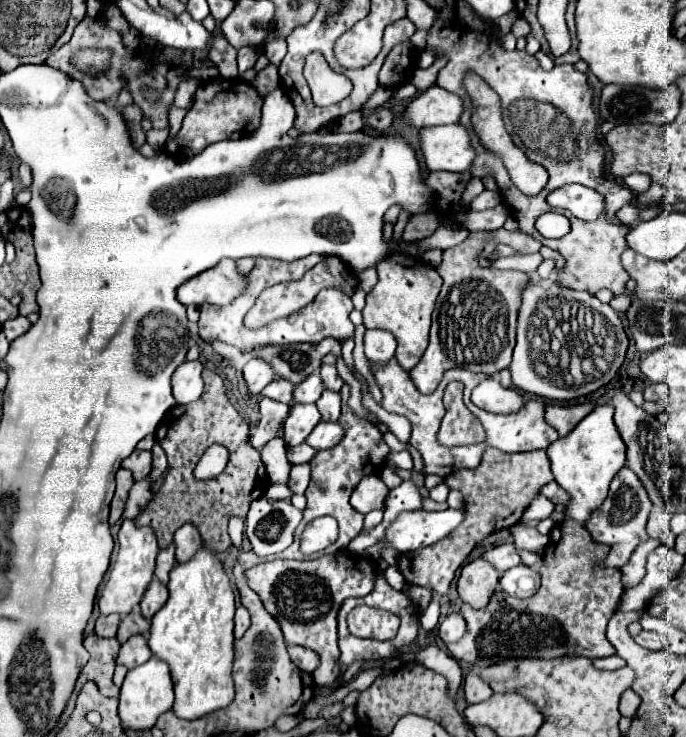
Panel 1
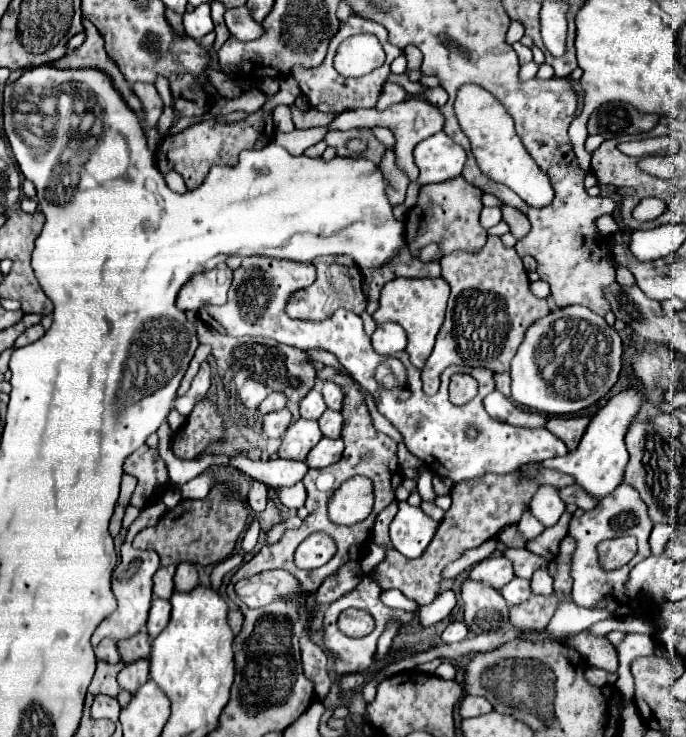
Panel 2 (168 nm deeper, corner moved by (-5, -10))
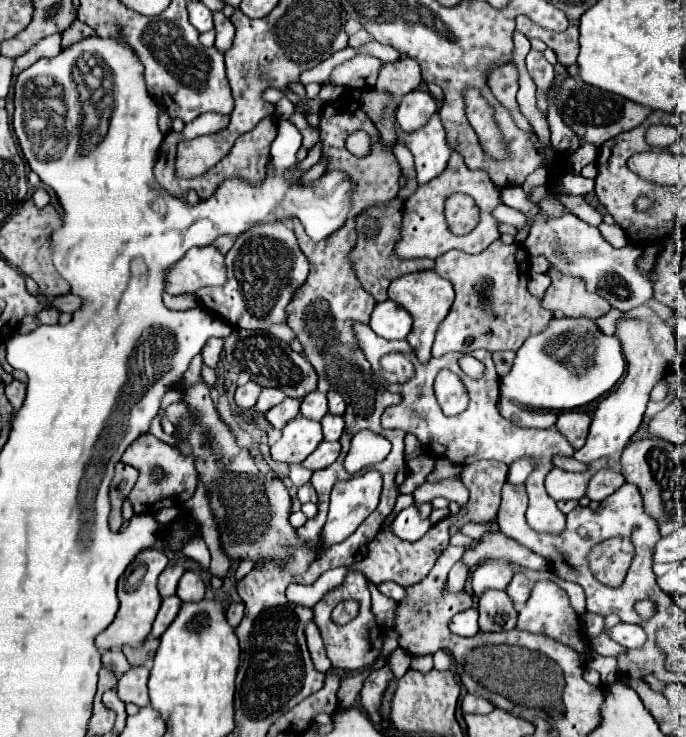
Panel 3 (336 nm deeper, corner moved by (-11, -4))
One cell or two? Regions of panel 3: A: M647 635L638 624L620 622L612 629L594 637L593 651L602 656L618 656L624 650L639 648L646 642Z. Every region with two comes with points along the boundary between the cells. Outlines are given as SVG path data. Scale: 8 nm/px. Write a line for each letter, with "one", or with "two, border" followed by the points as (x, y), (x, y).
A: two, border (605, 631), (609, 638), (625, 649)

